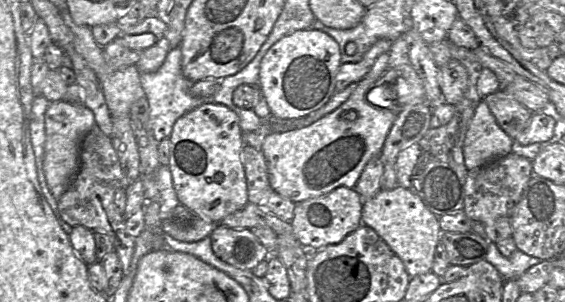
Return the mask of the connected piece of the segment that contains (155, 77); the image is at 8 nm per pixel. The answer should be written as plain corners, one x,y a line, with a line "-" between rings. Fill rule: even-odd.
180,47
171,48
161,67
151,73
140,73
141,86
149,105
149,124
157,142
170,137
175,122
194,108
211,102
211,98
192,96
190,89
194,84
182,71
182,52

